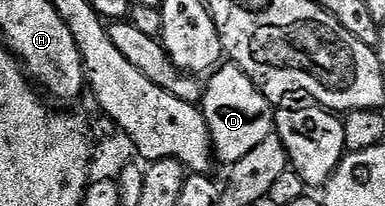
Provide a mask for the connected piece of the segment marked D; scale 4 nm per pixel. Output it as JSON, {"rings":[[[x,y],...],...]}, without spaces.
{"rings":[[[231,64],[224,65],[211,71],[212,79],[209,80],[208,86],[206,82],[203,87],[198,107],[208,125],[215,157],[220,162],[231,164],[242,160],[242,156],[246,156],[246,152],[250,152],[250,148],[254,148],[262,140],[273,137],[274,106],[248,79],[247,74],[243,74]]]}

